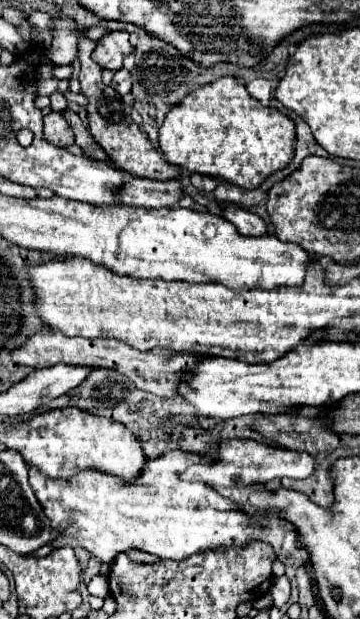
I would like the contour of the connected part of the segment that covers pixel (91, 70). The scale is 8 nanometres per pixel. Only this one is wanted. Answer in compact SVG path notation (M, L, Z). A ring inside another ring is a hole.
M83 33L77 35L79 37L79 59L81 59L81 73L79 73L79 81L81 81L81 93L87 97L87 117L89 117L89 131L93 135L93 139L105 149L105 153L113 159L115 167L135 175L135 177L147 177L147 179L177 179L179 177L179 169L169 165L163 157L163 153L159 153L157 149L151 147L147 135L135 125L135 121L131 121L131 107L121 99L121 95L113 89L103 85L101 81L101 67L91 59L93 47L97 41L87 39Z

